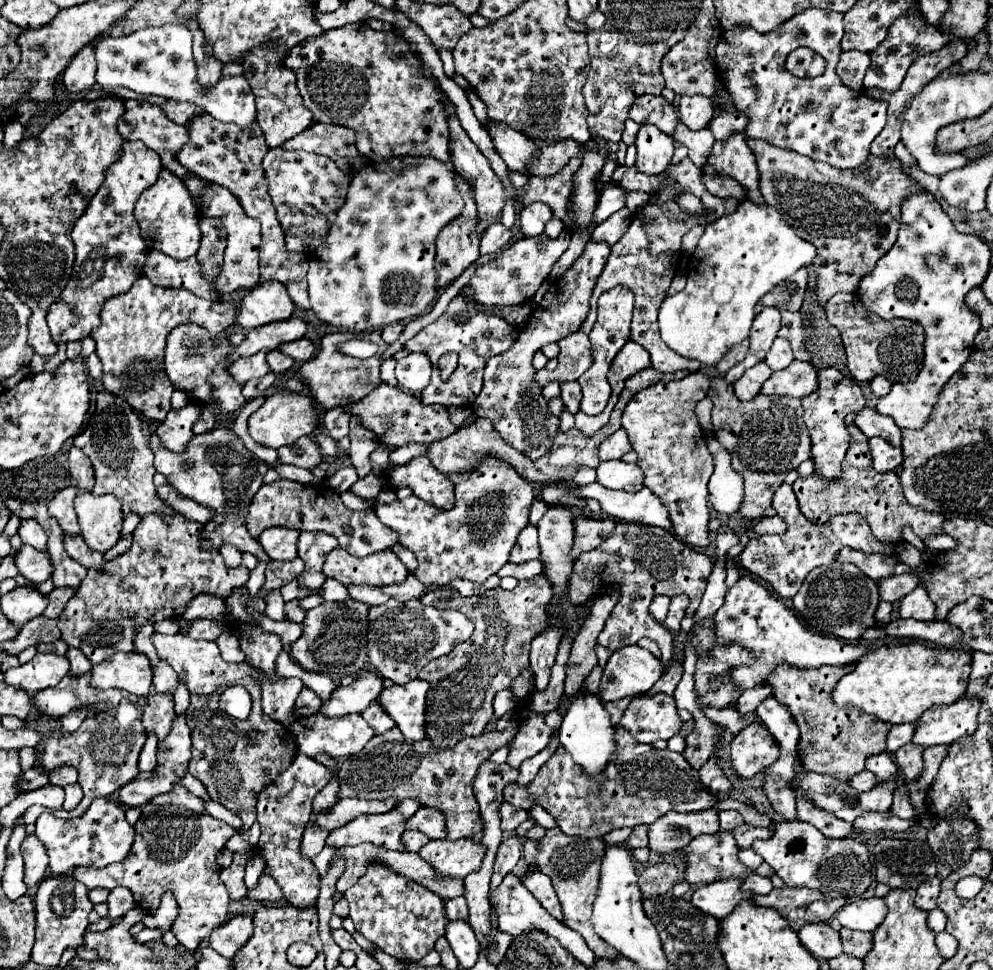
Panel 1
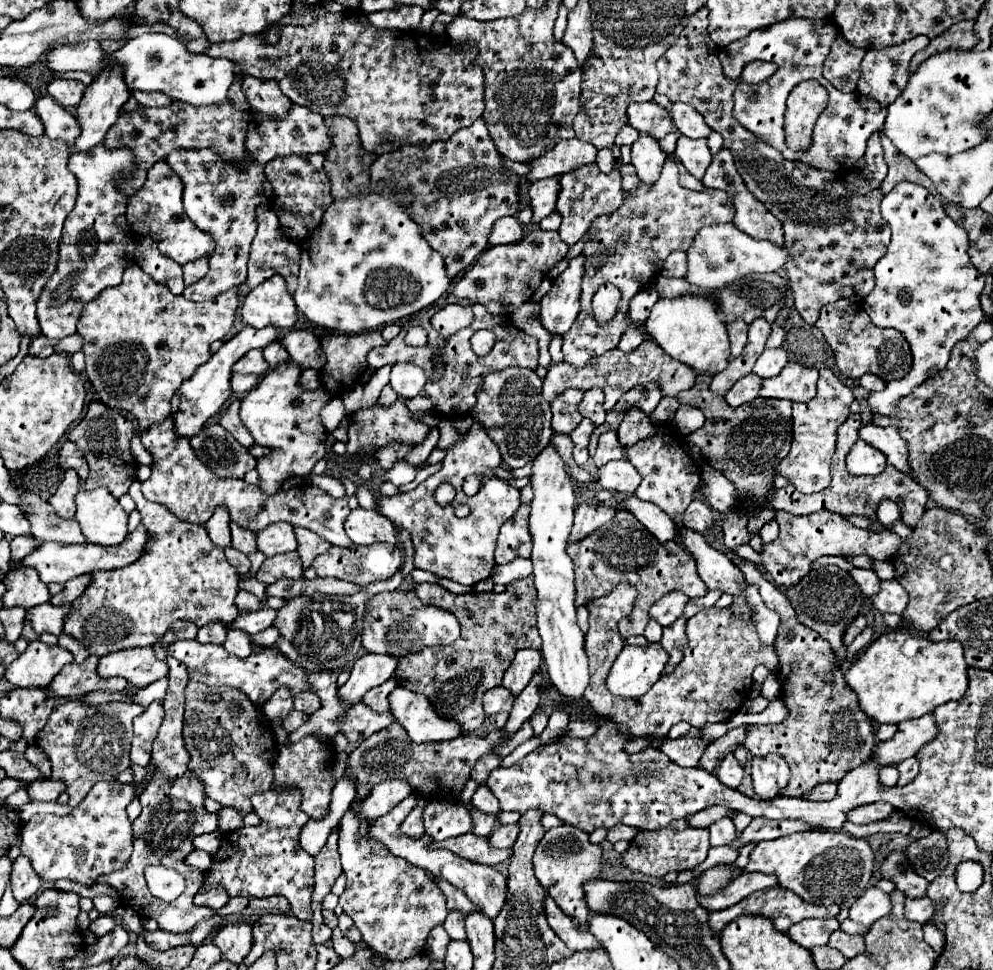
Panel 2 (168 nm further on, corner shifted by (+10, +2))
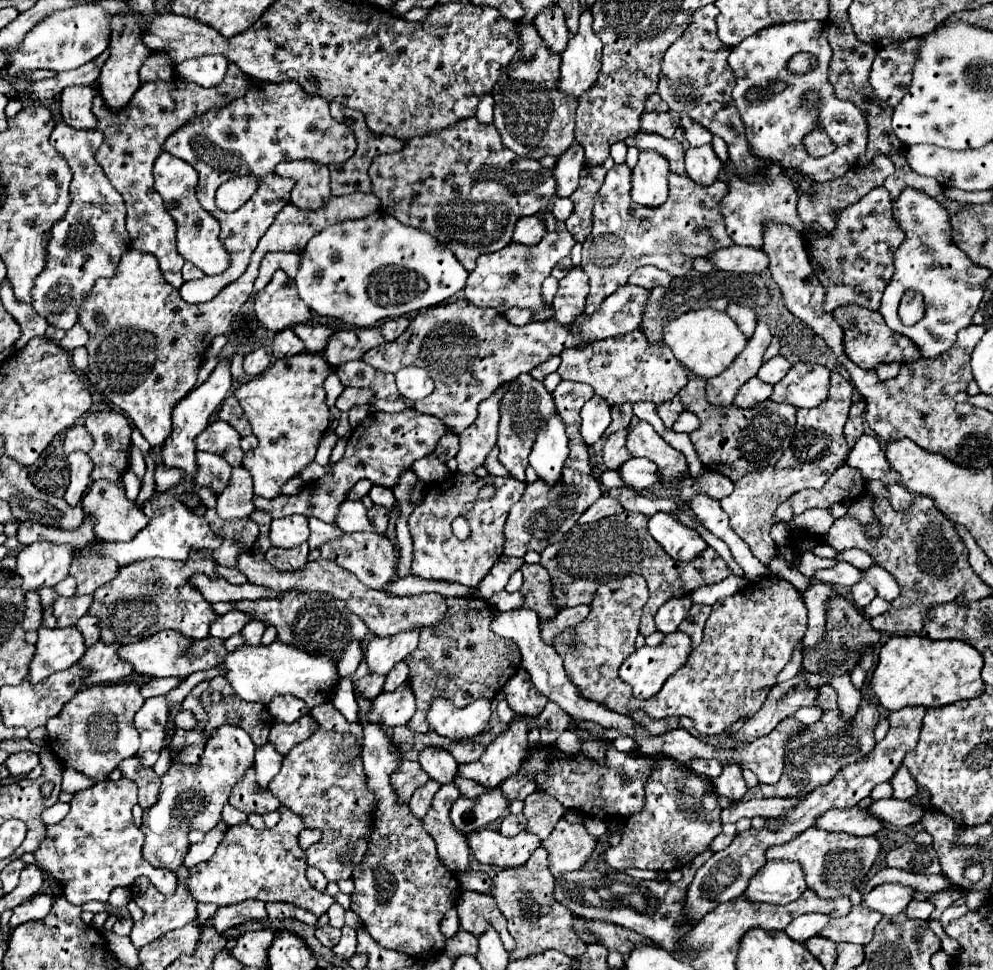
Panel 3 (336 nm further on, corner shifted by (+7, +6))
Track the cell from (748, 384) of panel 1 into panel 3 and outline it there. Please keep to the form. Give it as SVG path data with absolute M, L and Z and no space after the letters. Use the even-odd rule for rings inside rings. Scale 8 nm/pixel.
M753 377L751 381L747 381L739 389L739 393L735 397L735 405L741 407L741 409L749 409L749 407L755 407L761 401L767 401L771 397L771 393L773 393L773 387L771 385L767 385L761 379Z

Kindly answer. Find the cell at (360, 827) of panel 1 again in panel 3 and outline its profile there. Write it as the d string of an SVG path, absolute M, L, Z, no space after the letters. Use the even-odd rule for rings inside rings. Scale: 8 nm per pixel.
M447 783L447 785L441 785L437 797L433 799L433 805L429 809L429 813L425 815L423 819L423 827L433 835L435 843L437 843L437 851L439 851L439 857L441 861L447 865L447 869L451 871L469 871L469 847L465 845L465 835L459 833L453 823L449 821L449 805L453 805L453 801L457 801L461 793L457 791L457 787L453 783Z

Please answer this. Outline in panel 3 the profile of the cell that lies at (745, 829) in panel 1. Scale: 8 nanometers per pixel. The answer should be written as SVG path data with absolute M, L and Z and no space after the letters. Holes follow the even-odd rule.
M853 807L853 809L845 809L845 811L839 811L839 809L831 809L827 811L823 817L819 817L817 825L815 827L821 827L825 831L845 831L845 833L851 833L851 835L875 835L883 829L883 821L869 813L869 809L861 809L861 807Z

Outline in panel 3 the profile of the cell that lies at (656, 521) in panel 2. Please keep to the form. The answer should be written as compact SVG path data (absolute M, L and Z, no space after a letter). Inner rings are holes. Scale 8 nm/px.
M657 513L649 519L649 533L655 537L657 543L667 551L669 557L675 561L689 563L707 549L705 541L701 541L699 533L681 525L669 513Z

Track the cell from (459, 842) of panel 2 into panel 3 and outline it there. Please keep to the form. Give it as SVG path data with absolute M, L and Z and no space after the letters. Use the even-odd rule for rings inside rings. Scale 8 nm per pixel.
M485 829L475 831L467 837L469 847L479 863L507 867L521 867L533 855L537 847L541 847L541 839L533 833L519 833L517 837L503 837L499 831Z

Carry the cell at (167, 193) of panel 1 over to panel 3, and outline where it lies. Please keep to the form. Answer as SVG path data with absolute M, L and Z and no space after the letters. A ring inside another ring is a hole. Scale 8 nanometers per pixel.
M163 151L155 161L153 175L155 191L163 197L167 211L177 223L177 251L183 255L185 261L199 267L205 275L221 275L231 265L231 261L227 249L221 245L221 227L217 225L217 219L211 213L205 213L205 209L201 209L201 203L197 201L197 171L187 161Z

